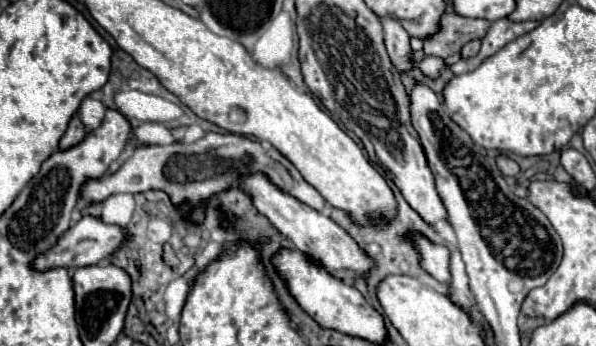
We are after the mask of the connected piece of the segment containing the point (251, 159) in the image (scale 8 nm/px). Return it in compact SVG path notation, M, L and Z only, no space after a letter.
M206 133L204 139L196 143L172 143L172 145L148 145L138 147L130 159L122 163L122 167L106 179L88 181L82 191L82 199L86 201L104 201L114 193L144 193L150 189L162 189L168 193L172 205L176 209L184 209L184 219L200 225L206 215L206 205L210 199L226 189L232 183L238 183L242 177L262 173L266 175L280 191L296 197L298 201L306 203L308 207L322 211L326 207L324 197L308 185L298 169L280 155L272 145L262 141L252 141L232 133Z

